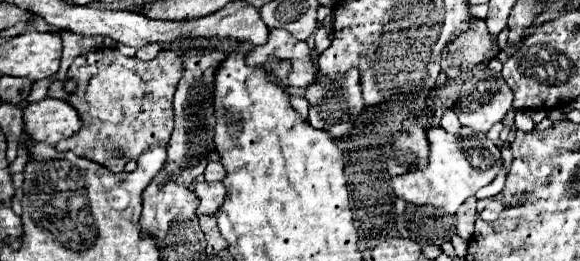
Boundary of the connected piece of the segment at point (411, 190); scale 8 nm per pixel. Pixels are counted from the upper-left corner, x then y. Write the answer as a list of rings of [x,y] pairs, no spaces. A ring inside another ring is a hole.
[[[430,126],[428,140],[428,168],[392,178],[392,188],[396,196],[406,200],[408,204],[432,204],[446,214],[456,214],[456,210],[466,198],[474,196],[482,186],[488,186],[502,170],[500,148],[486,134],[474,134],[472,130],[464,128],[458,136],[454,136],[444,132],[440,126]]]

